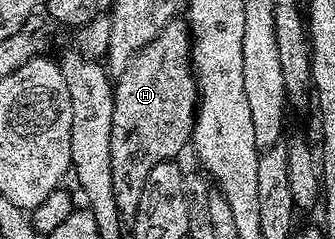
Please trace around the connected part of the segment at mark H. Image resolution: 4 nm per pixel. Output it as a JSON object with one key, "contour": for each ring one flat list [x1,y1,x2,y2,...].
{"contour":[[174,18,162,29,160,33,145,46,126,66,125,72,116,77,115,83,115,103,113,104,113,132,111,133,111,147,109,148,109,164,113,164,113,196,117,196,117,208,119,215,125,220,134,219,137,212,137,204,141,204,141,192,145,192,145,180,149,180,149,172,157,168,157,164,170,162,178,159,179,153,183,149,188,149,191,141,191,134,195,130,195,111,199,104,199,88,196,84,195,73,191,68,191,38,190,27,181,18]]}

